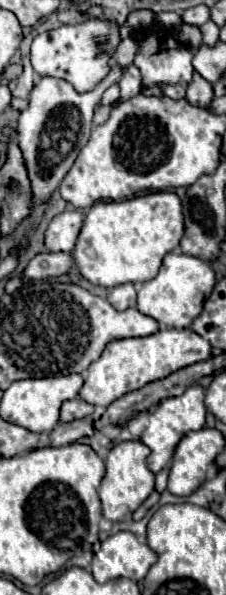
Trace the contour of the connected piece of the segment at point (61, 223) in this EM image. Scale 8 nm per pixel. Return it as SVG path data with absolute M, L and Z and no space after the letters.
M63 211L53 217L45 231L45 247L47 251L73 251L79 231L83 227L83 213L81 211Z

